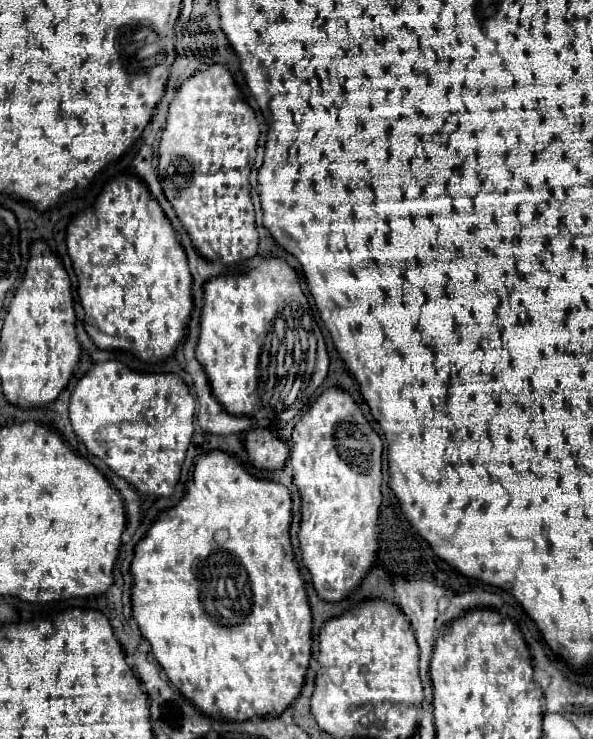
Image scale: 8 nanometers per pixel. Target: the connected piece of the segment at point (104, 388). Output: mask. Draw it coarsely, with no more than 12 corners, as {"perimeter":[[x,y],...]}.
{"perimeter":[[93,365],[69,405],[87,451],[171,497],[193,435],[179,375]]}

